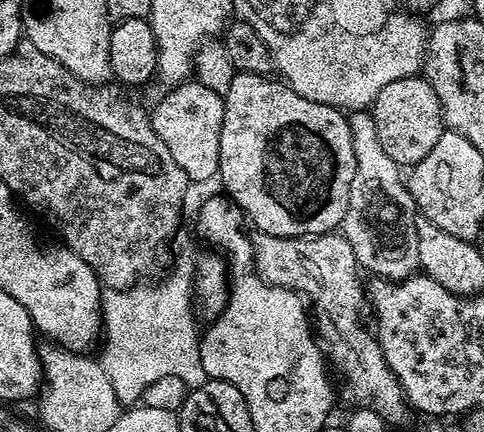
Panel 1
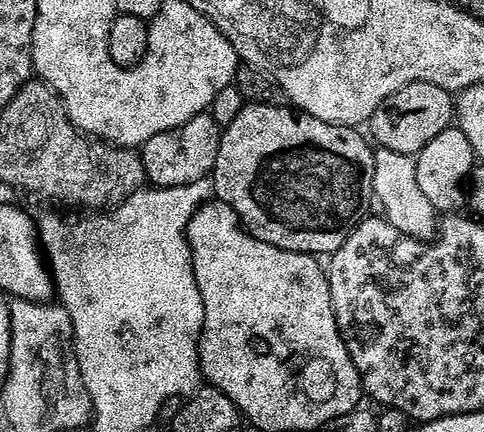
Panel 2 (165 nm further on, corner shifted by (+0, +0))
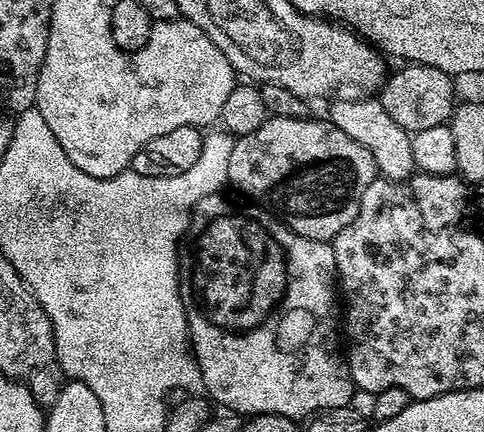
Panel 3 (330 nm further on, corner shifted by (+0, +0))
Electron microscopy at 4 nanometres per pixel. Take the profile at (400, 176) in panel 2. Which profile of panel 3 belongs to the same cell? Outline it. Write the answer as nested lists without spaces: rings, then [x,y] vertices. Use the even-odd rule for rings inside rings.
[[[336,98],[331,101],[332,109],[326,112],[338,130],[350,134],[358,146],[366,146],[376,163],[376,171],[386,180],[408,180],[417,171],[414,162],[414,146],[412,137],[405,128],[398,126],[390,114],[380,105],[376,98]]]

